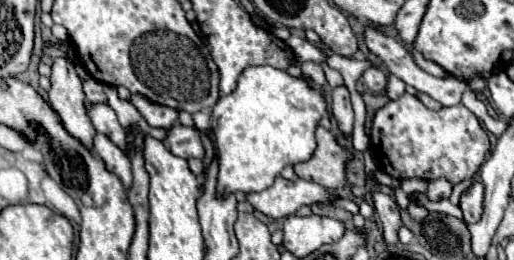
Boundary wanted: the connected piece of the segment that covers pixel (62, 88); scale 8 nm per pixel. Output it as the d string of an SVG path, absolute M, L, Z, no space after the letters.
M60 56L54 60L50 84L52 86L48 92L48 102L58 112L64 128L82 144L92 148L92 138L96 130L84 110L86 98L82 92L82 80L68 58Z

